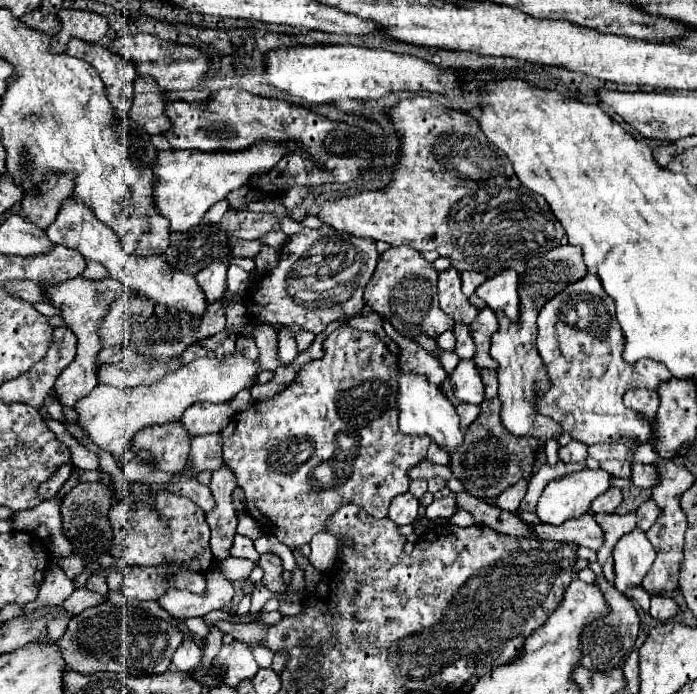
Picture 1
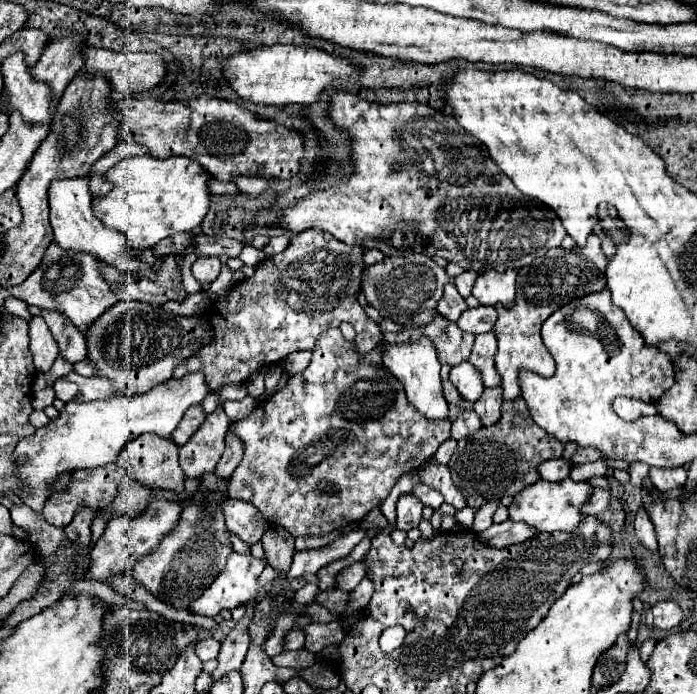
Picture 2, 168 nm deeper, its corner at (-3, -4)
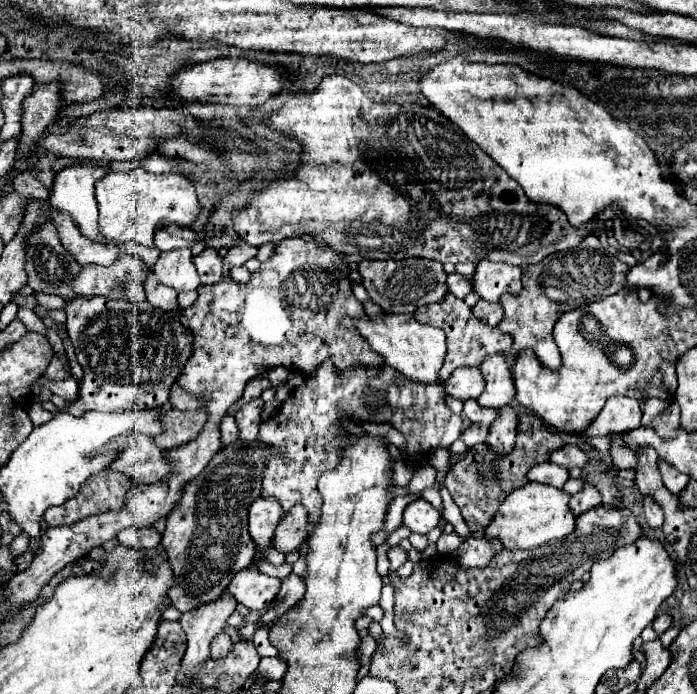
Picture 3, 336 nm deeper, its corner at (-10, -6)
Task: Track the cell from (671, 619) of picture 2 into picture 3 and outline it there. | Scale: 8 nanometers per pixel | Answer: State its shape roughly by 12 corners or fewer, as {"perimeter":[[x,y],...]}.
{"perimeter":[[658,614],[652,622],[658,634],[672,626],[670,614]]}

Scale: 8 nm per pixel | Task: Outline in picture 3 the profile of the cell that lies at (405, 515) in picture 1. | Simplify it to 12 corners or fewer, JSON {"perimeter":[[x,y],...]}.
{"perimeter":[[426,500],[404,510],[404,524],[428,534],[438,524],[438,510]]}

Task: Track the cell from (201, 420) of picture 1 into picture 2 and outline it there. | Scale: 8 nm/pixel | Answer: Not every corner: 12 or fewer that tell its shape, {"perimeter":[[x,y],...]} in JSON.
{"perimeter":[[199,404],[183,414],[169,438],[177,446],[195,434],[205,420]]}

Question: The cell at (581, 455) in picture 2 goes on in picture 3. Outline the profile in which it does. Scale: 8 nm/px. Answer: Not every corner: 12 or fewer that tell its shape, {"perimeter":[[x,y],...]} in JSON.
{"perimeter":[[568,442],[550,462],[570,470],[588,464],[588,454]]}

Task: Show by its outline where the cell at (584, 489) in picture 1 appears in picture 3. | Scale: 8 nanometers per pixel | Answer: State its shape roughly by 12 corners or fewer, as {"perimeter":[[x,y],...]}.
{"perimeter":[[540,482],[508,494],[486,536],[538,548],[576,528],[570,494]]}

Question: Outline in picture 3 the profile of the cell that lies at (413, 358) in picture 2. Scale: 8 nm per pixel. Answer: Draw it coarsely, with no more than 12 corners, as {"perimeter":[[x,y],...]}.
{"perimeter":[[408,314],[358,320],[384,364],[412,382],[440,384],[440,328]]}

